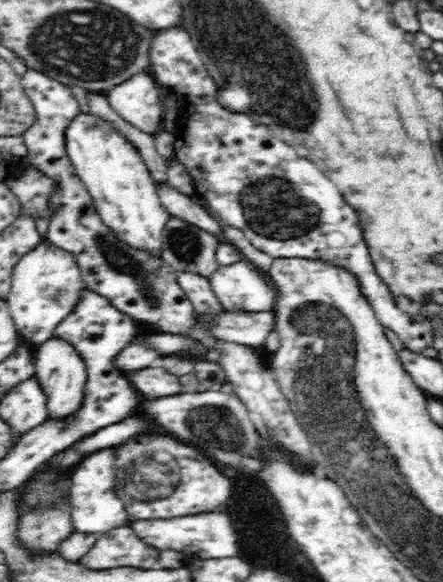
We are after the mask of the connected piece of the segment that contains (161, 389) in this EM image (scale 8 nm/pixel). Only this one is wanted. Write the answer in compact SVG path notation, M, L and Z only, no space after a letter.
M140 369L140 371L127 372L132 385L150 397L168 397L182 393L180 379L166 373L164 369Z

